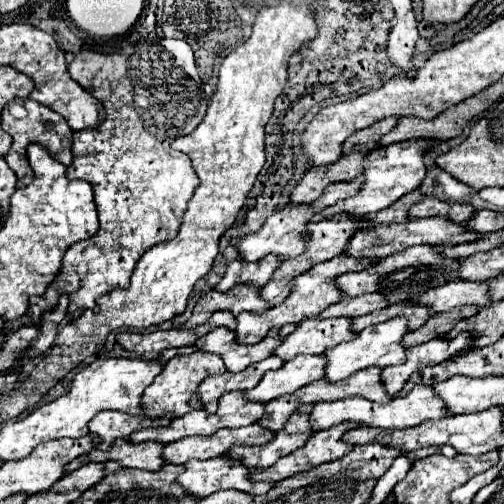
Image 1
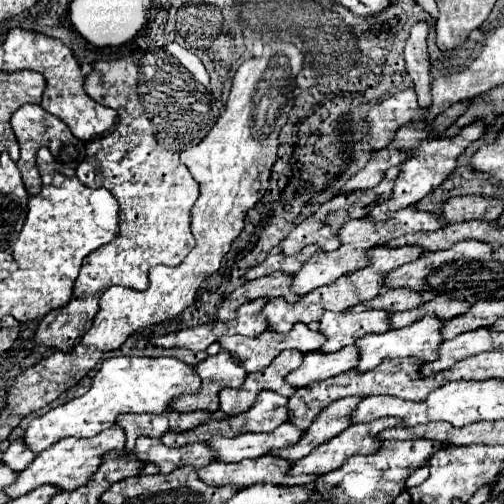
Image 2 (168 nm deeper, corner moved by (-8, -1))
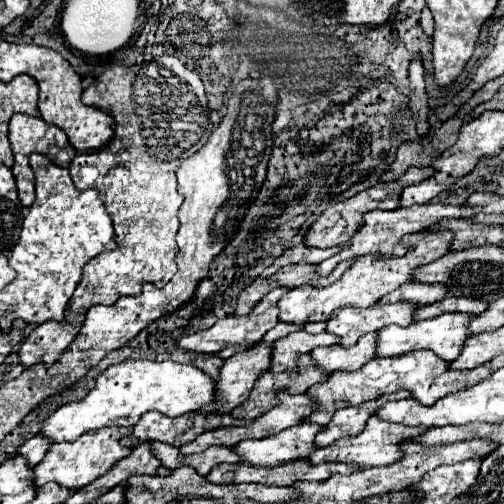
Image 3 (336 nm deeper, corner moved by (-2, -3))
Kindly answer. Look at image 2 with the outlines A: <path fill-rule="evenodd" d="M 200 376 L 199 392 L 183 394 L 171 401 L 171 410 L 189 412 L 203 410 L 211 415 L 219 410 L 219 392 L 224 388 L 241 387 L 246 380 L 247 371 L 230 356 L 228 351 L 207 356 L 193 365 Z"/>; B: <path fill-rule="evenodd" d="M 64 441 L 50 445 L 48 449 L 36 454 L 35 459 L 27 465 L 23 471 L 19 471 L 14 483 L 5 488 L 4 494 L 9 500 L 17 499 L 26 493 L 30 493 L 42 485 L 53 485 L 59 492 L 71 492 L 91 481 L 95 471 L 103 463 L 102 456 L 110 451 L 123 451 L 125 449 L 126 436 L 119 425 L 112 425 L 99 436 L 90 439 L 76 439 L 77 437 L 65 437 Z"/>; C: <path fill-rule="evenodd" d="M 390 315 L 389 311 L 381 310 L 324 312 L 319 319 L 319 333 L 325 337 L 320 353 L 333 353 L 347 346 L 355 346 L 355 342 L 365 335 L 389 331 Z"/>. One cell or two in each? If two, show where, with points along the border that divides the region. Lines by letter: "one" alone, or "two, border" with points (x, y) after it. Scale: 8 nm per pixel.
A: one
B: one
C: one

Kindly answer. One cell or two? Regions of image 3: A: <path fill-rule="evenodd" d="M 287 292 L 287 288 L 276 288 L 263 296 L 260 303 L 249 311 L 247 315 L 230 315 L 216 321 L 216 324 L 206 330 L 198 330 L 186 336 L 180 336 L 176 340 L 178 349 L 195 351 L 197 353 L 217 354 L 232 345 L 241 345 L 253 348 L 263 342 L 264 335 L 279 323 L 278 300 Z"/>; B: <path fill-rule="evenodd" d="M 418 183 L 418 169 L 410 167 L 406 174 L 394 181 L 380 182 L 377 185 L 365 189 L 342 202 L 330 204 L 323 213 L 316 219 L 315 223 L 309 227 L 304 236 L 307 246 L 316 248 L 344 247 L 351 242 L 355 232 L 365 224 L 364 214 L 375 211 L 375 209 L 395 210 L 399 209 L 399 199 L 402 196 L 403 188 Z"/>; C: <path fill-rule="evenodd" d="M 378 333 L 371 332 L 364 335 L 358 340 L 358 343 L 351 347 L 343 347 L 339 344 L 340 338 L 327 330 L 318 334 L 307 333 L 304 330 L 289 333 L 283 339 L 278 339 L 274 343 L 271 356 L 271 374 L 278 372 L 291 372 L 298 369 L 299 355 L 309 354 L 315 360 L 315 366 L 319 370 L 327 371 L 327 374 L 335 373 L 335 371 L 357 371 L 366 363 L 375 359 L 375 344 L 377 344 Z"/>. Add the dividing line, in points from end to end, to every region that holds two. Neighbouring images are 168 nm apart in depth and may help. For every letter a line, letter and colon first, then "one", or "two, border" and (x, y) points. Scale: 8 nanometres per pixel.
A: one
B: one
C: two, border (338, 344), (317, 346), (309, 354)

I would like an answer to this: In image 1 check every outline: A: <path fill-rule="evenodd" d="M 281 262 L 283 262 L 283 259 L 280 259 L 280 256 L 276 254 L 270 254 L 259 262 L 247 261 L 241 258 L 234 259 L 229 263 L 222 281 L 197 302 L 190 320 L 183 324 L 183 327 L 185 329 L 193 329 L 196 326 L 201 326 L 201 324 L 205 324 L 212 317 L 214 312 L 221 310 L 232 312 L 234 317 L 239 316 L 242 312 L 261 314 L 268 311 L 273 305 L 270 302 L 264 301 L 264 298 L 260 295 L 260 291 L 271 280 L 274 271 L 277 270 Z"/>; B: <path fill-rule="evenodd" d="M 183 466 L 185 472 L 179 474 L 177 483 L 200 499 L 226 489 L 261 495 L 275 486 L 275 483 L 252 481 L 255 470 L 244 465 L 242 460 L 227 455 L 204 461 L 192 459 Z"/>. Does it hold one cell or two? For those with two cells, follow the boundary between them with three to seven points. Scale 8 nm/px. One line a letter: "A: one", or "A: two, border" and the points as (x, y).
A: two, border (214, 287), (217, 291), (226, 291), (238, 283), (251, 282), (261, 288)
B: one

